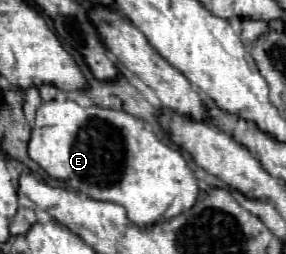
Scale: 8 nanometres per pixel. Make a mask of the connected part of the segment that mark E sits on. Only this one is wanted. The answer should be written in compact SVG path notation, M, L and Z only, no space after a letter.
M72 100L44 102L36 112L36 124L32 128L28 154L48 172L48 176L62 180L66 186L72 186L74 190L84 192L94 200L108 200L124 206L128 220L136 226L150 226L162 220L170 220L180 212L190 210L200 196L196 176L184 156L160 142L158 136L148 130L140 118L120 110L100 106L84 108Z

